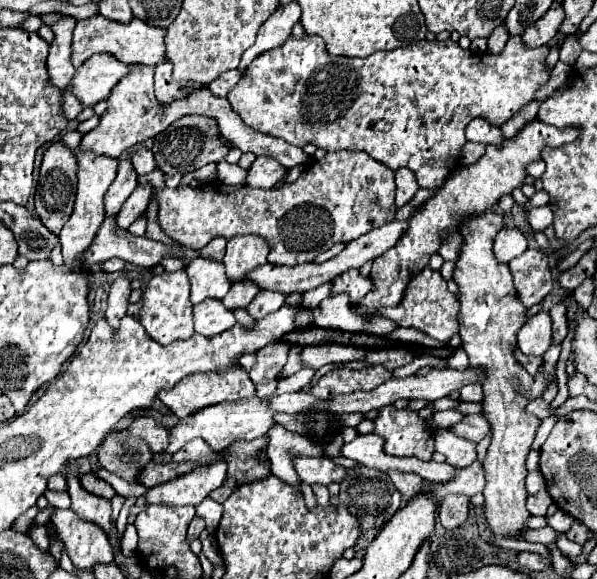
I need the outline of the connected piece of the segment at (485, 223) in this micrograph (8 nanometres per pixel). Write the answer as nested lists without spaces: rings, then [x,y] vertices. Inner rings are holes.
[[[488,211],[464,223],[464,247],[456,261],[454,281],[460,287],[458,321],[462,347],[470,357],[470,365],[482,367],[488,373],[488,379],[484,383],[484,411],[494,429],[494,437],[484,459],[484,515],[488,527],[496,537],[516,539],[522,535],[522,531],[528,529],[526,519],[530,517],[530,513],[526,511],[526,457],[530,453],[530,445],[534,441],[540,419],[526,413],[526,405],[530,399],[518,393],[518,383],[524,387],[532,385],[532,375],[522,369],[522,365],[512,355],[512,347],[516,345],[516,333],[526,323],[526,307],[522,307],[516,299],[508,265],[498,263],[492,253],[492,241],[500,229],[502,215],[494,211]]]

